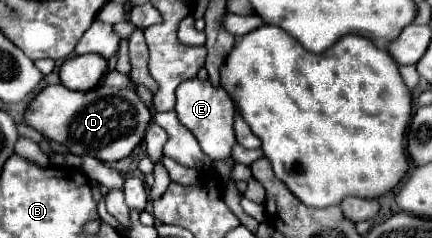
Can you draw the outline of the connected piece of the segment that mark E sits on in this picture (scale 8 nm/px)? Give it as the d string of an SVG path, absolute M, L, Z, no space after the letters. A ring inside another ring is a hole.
M191 78L183 82L177 88L177 106L175 112L181 120L181 124L193 132L197 142L201 144L203 152L211 160L221 160L231 156L231 148L235 144L235 134L233 134L233 110L235 104L227 90L223 86L211 86L209 80L201 78Z

